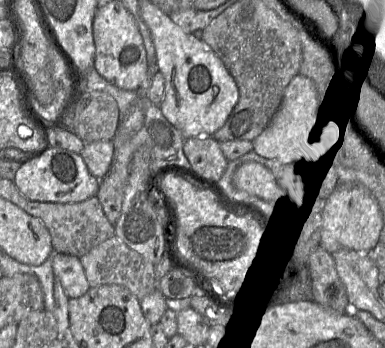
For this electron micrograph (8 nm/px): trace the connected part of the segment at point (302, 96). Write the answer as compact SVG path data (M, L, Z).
M297 74L286 87L280 107L263 132L252 141L253 151L266 159L292 163L319 127L319 107L311 79Z

